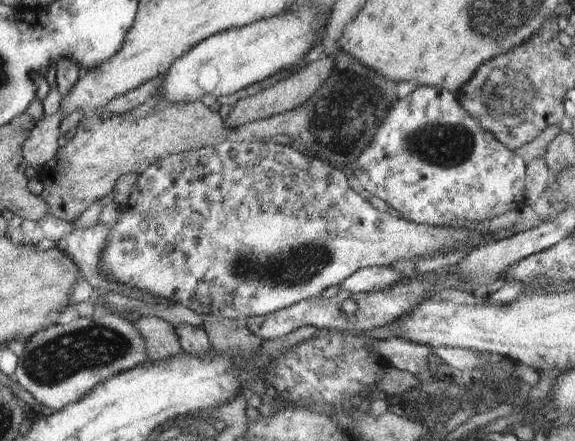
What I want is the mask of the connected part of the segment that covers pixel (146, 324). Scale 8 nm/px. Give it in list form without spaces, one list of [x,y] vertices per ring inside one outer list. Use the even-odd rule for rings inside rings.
[[[145,313],[136,321],[134,327],[140,331],[144,343],[147,343],[148,359],[158,363],[162,359],[182,355],[182,346],[178,343],[175,327],[157,316]]]

